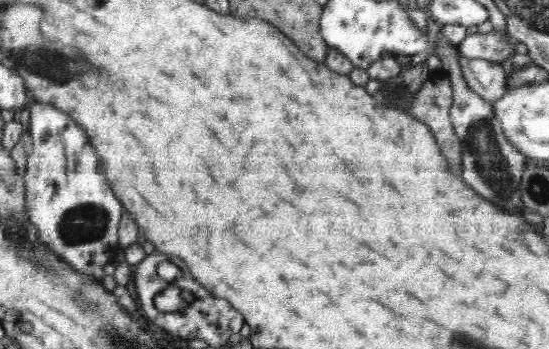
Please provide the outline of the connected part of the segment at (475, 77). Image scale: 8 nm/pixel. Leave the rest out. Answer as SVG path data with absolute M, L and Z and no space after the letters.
M455 44L455 50L459 54L459 65L469 88L493 106L506 93L504 69L501 63L467 59L460 55L457 44Z

